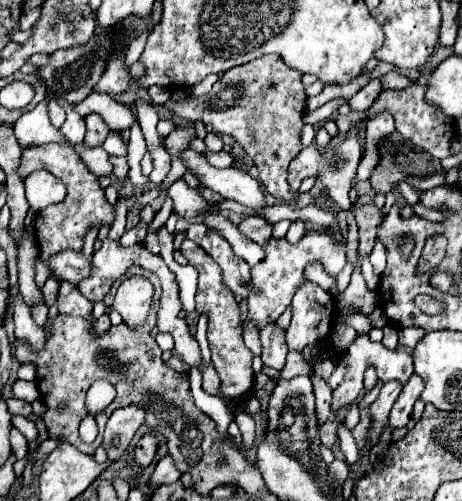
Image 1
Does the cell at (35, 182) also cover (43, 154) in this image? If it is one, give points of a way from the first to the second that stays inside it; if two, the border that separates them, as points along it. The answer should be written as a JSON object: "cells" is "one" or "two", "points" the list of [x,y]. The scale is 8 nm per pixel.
{"cells":"two","points":[[24,181],[30,173],[44,170],[53,173],[64,183]]}

